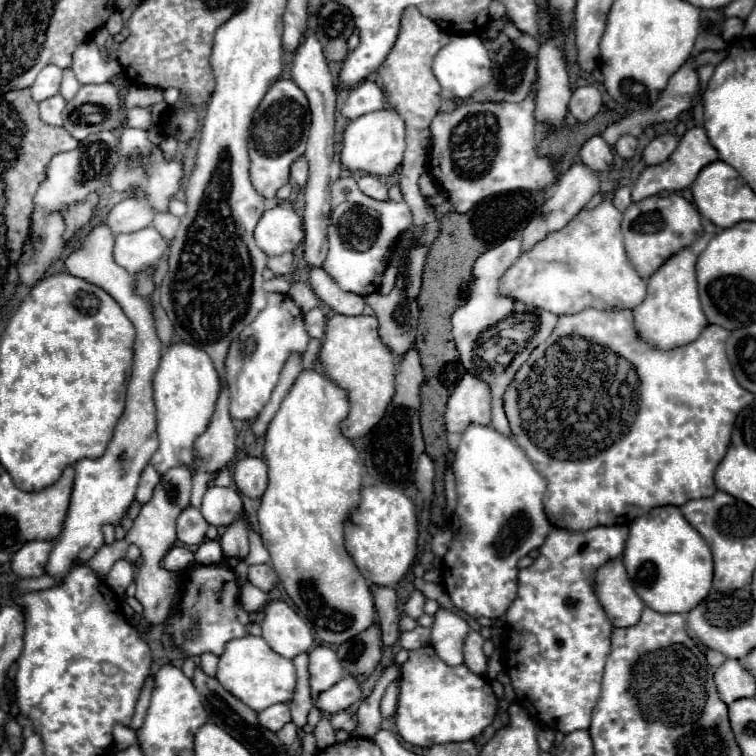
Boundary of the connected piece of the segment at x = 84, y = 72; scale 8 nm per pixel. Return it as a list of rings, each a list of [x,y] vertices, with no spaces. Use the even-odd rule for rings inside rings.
[[[86,41],[82,45],[76,47],[74,55],[72,55],[72,65],[70,69],[74,71],[76,79],[82,85],[88,83],[106,83],[110,79],[114,79],[122,67],[116,59],[104,59],[98,45],[94,41]]]

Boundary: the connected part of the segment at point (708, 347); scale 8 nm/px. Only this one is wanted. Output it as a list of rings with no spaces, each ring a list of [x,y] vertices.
[[[584,309],[574,315],[558,317],[558,325],[554,327],[552,335],[530,353],[528,361],[518,369],[518,373],[510,381],[510,387],[506,389],[506,395],[504,395],[504,411],[516,443],[524,449],[532,465],[548,481],[548,487],[544,493],[544,509],[552,525],[564,527],[570,531],[588,531],[596,525],[616,525],[616,523],[628,525],[636,515],[642,517],[654,507],[660,507],[660,505],[680,507],[690,499],[702,499],[702,497],[714,495],[716,491],[714,471],[722,461],[726,447],[730,443],[730,433],[732,433],[736,415],[742,411],[742,407],[754,401],[754,395],[744,387],[740,387],[738,381],[734,379],[732,367],[730,367],[730,361],[726,359],[726,349],[724,349],[728,335],[722,335],[722,331],[726,329],[718,325],[708,325],[706,331],[714,331],[714,335],[700,335],[694,343],[688,343],[670,351],[662,351],[642,341],[636,335],[634,317],[630,309],[612,309],[612,311]]]

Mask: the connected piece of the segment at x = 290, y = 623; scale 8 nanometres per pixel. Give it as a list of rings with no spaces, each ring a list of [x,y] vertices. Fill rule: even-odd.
[[[272,601],[264,609],[262,637],[266,643],[286,659],[294,659],[300,653],[308,653],[314,643],[312,625],[300,617],[284,601]]]

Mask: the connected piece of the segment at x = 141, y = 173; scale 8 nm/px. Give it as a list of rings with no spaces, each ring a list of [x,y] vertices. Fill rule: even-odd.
[[[126,127],[120,135],[120,147],[118,147],[118,163],[114,167],[114,171],[108,175],[110,187],[114,191],[128,191],[128,189],[136,189],[142,191],[144,195],[148,195],[150,205],[164,213],[168,211],[168,203],[174,197],[174,193],[180,189],[180,181],[182,181],[182,163],[174,161],[174,159],[164,159],[164,153],[152,145],[148,141],[148,133],[142,129],[130,129]]]

